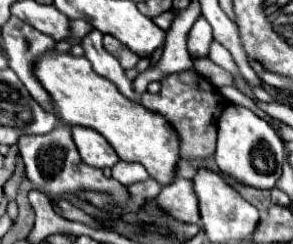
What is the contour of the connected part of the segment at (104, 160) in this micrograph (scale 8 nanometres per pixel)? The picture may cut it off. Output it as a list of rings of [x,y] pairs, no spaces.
[[[73,125],[71,133],[73,133],[73,141],[81,153],[81,159],[87,165],[103,169],[103,167],[113,167],[119,161],[115,149],[95,129]]]

